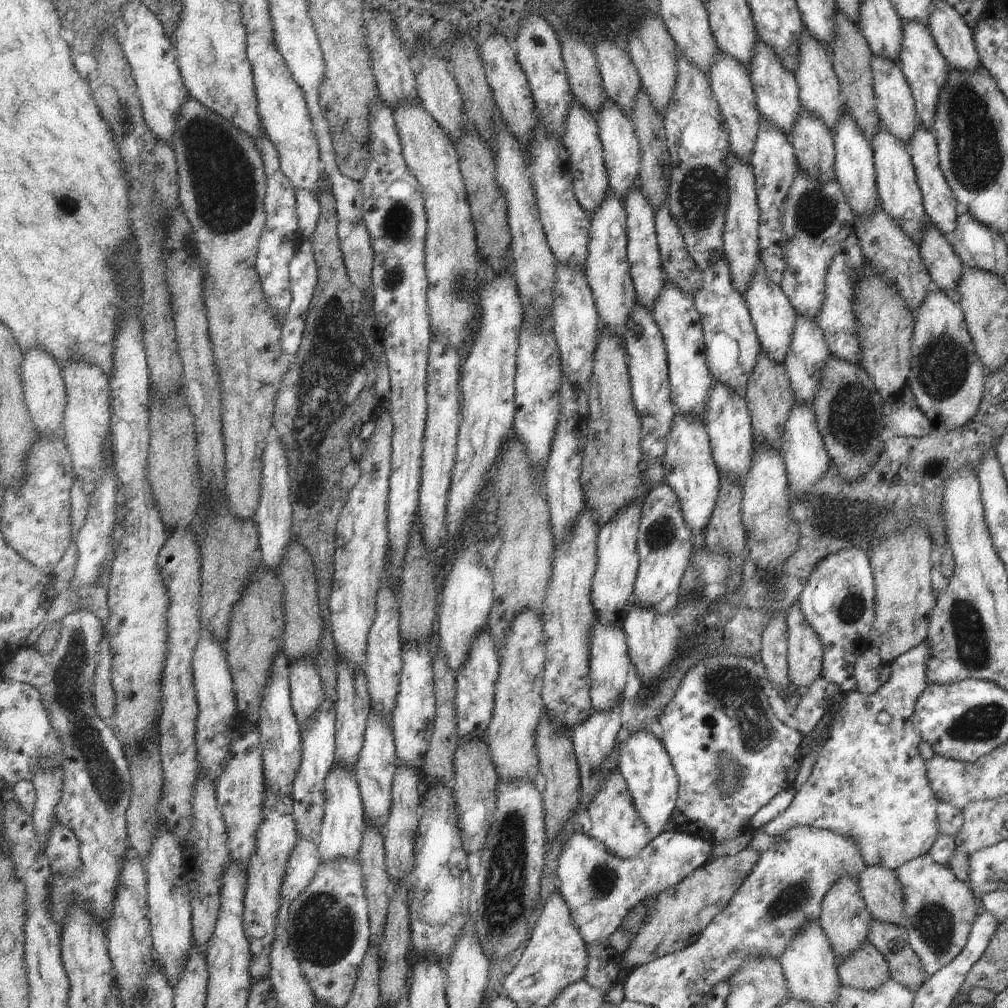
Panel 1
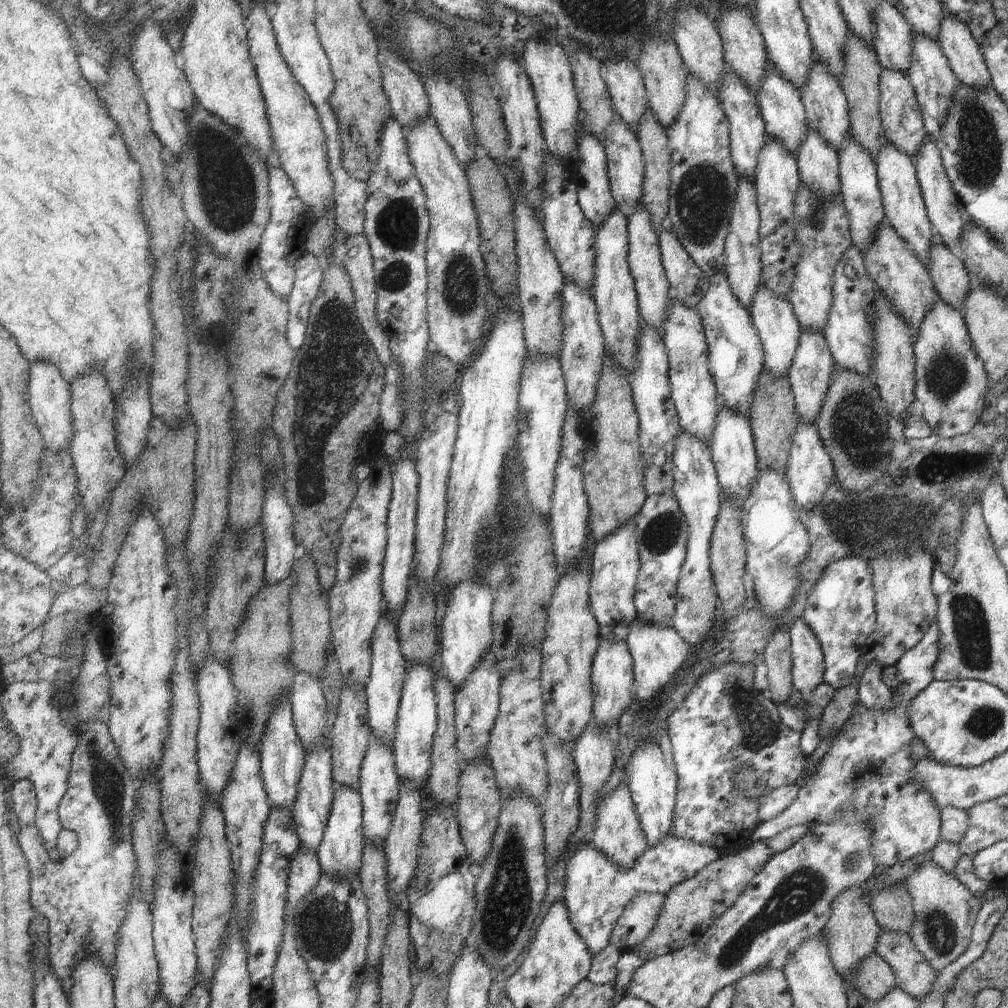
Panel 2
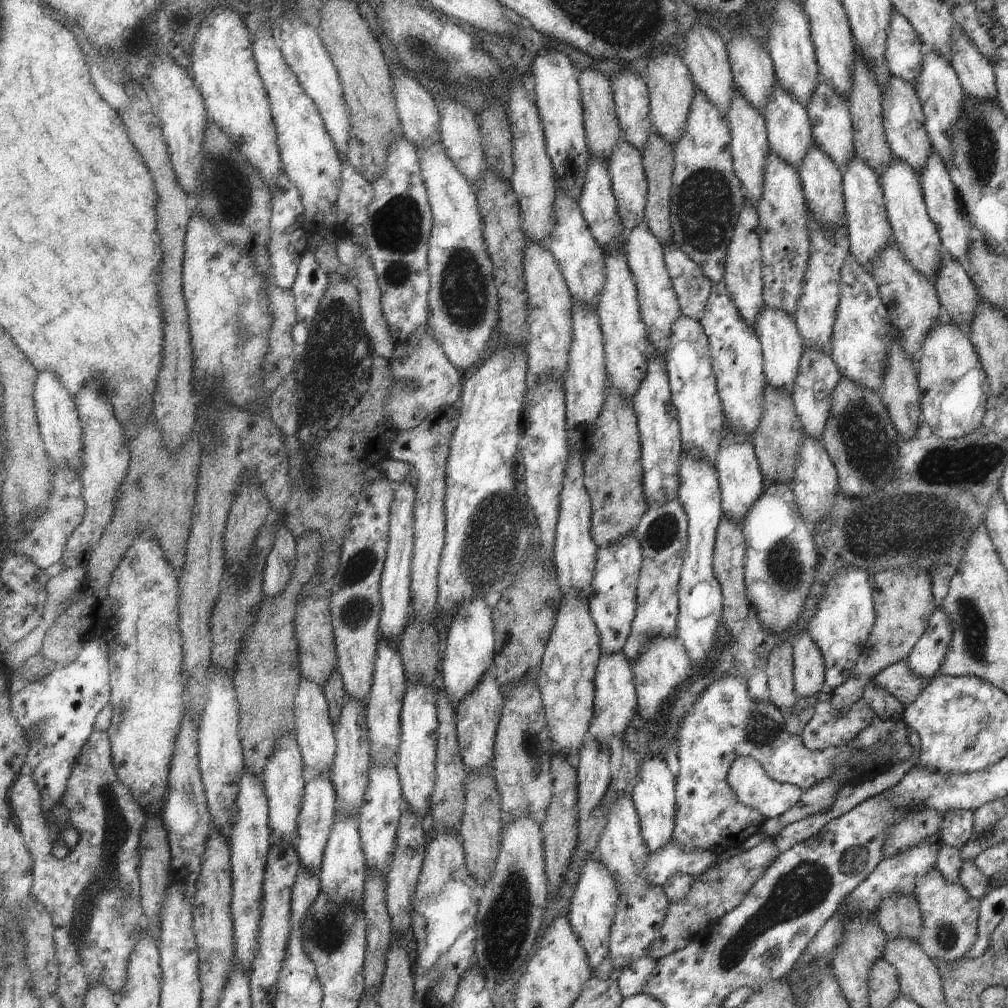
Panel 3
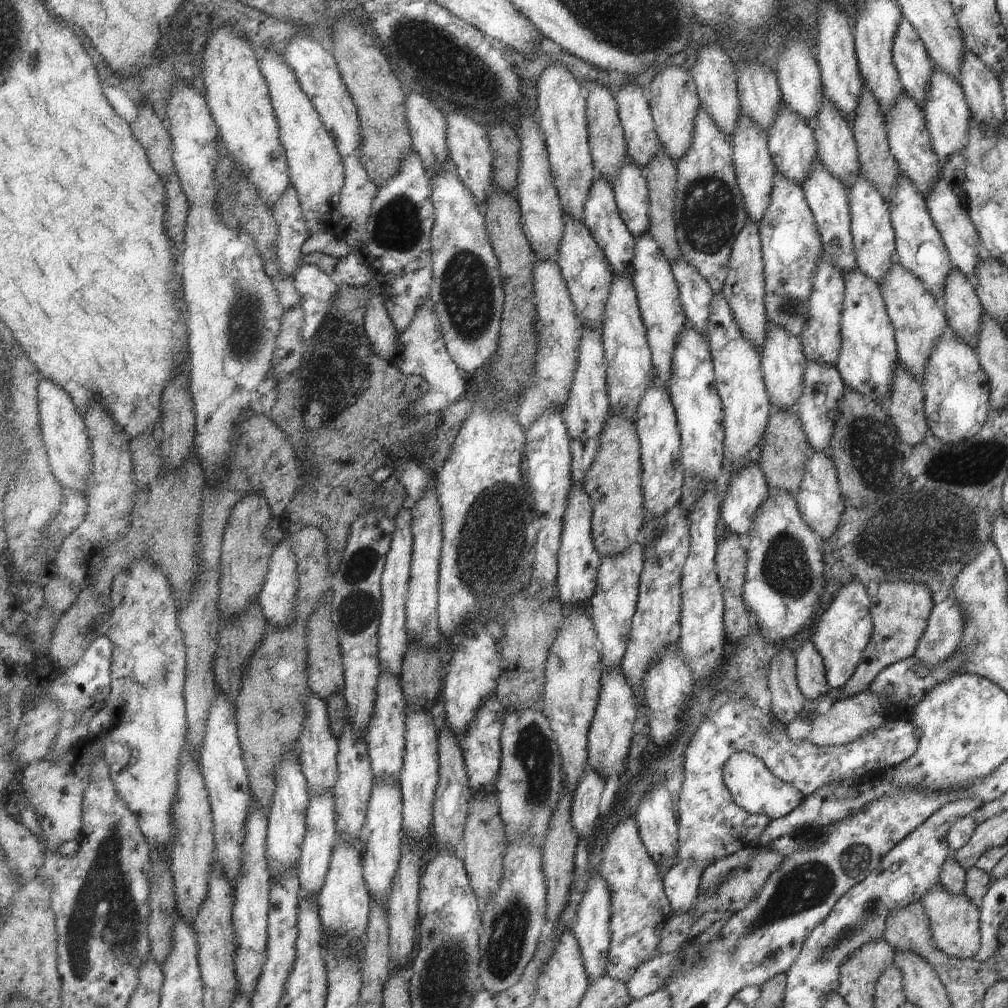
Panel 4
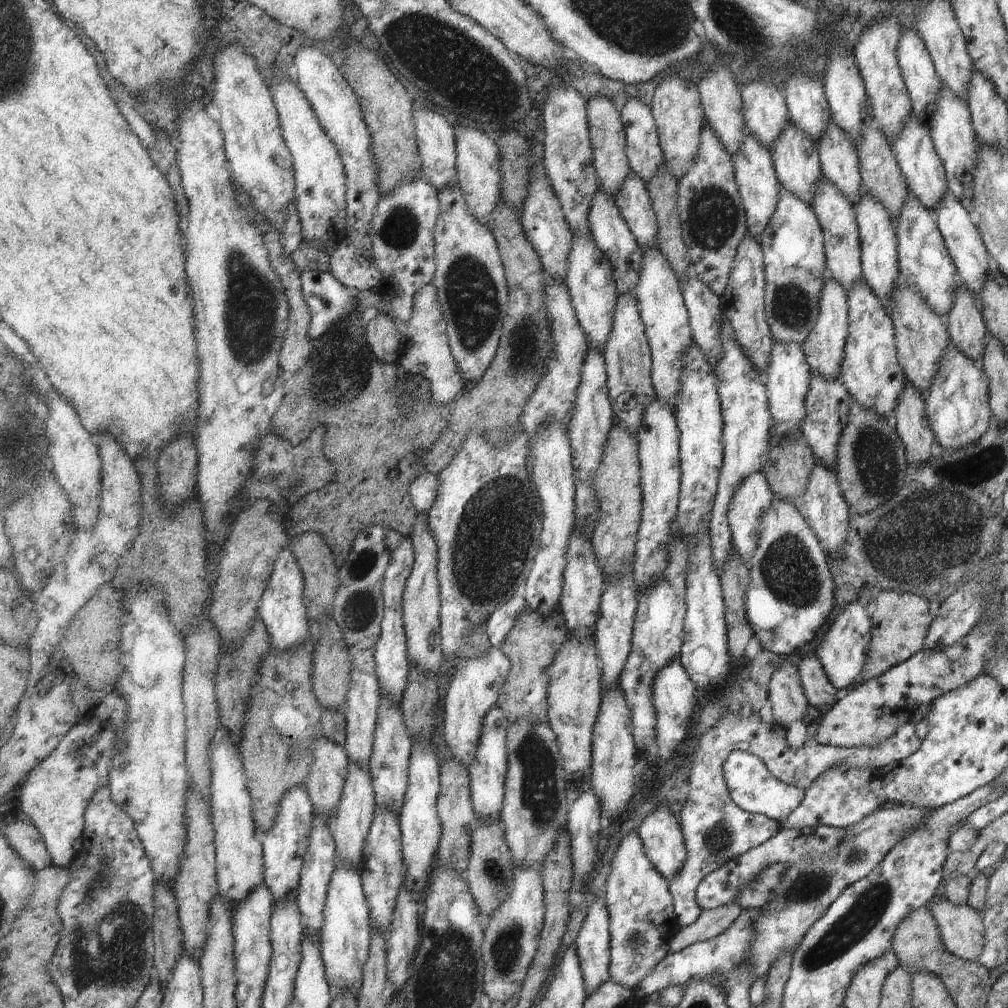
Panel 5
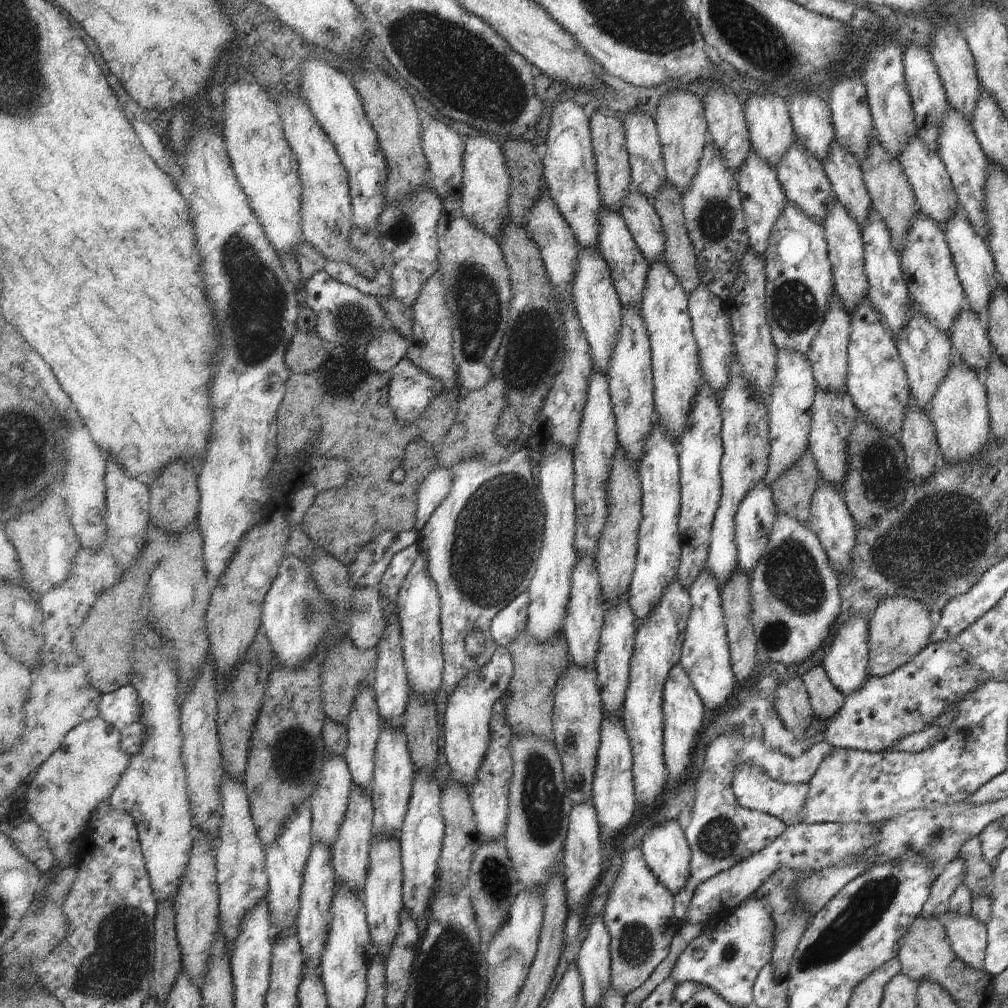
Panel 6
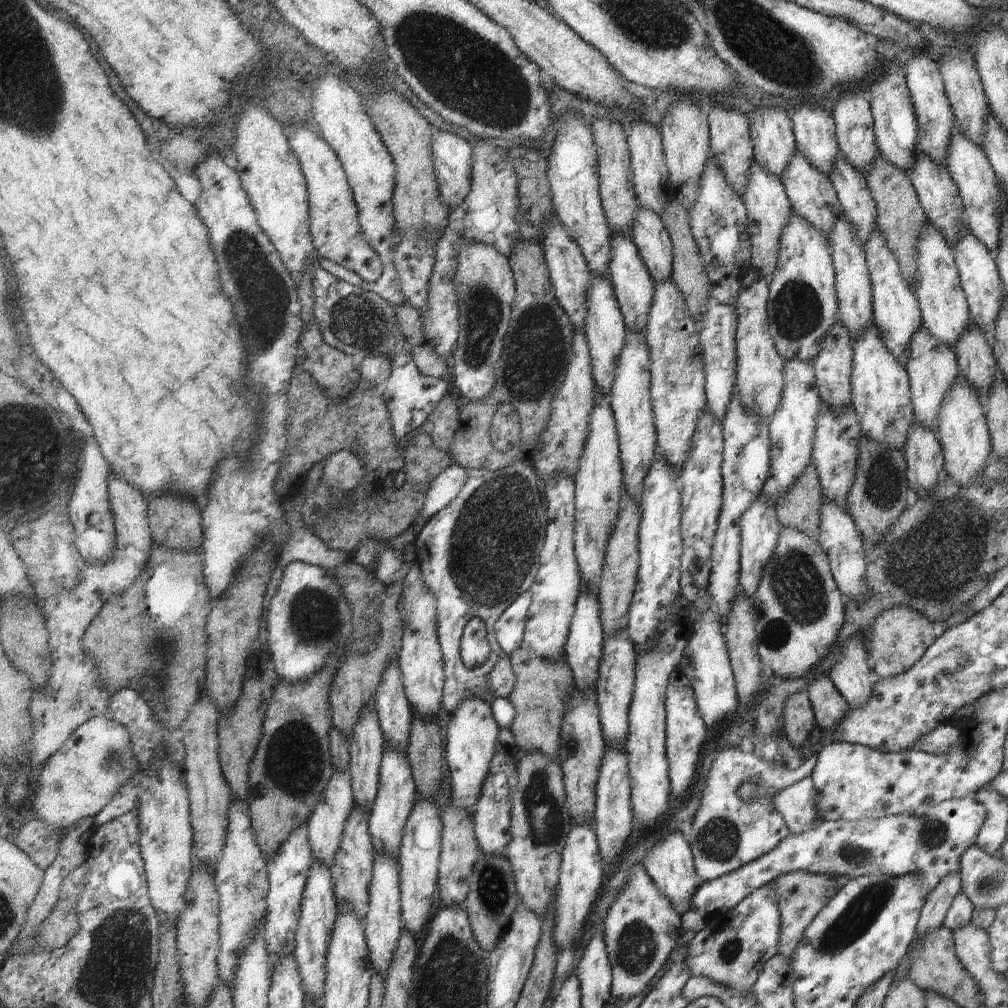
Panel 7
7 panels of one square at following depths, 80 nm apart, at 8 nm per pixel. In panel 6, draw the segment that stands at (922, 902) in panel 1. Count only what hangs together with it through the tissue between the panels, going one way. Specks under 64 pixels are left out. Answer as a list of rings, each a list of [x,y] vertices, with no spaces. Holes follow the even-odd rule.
[[[947,913],[939,916],[953,954],[969,968],[983,971],[982,960],[986,949],[986,928],[969,915]]]

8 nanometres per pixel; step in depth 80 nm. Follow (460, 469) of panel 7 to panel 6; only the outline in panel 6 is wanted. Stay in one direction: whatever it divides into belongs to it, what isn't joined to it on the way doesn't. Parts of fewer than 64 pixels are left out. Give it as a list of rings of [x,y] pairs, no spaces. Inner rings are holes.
[[[451,469],[434,470],[418,488],[418,515],[416,530],[418,532],[432,518],[434,512],[447,500],[453,488],[454,474]]]

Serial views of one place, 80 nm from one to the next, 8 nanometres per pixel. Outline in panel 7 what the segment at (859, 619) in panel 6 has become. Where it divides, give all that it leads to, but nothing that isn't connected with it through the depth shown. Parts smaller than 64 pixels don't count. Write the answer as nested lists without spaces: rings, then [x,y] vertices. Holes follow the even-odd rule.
[[[857,637],[843,646],[840,659],[831,667],[828,677],[851,709],[869,698],[874,682],[880,679],[868,667],[865,651]]]

